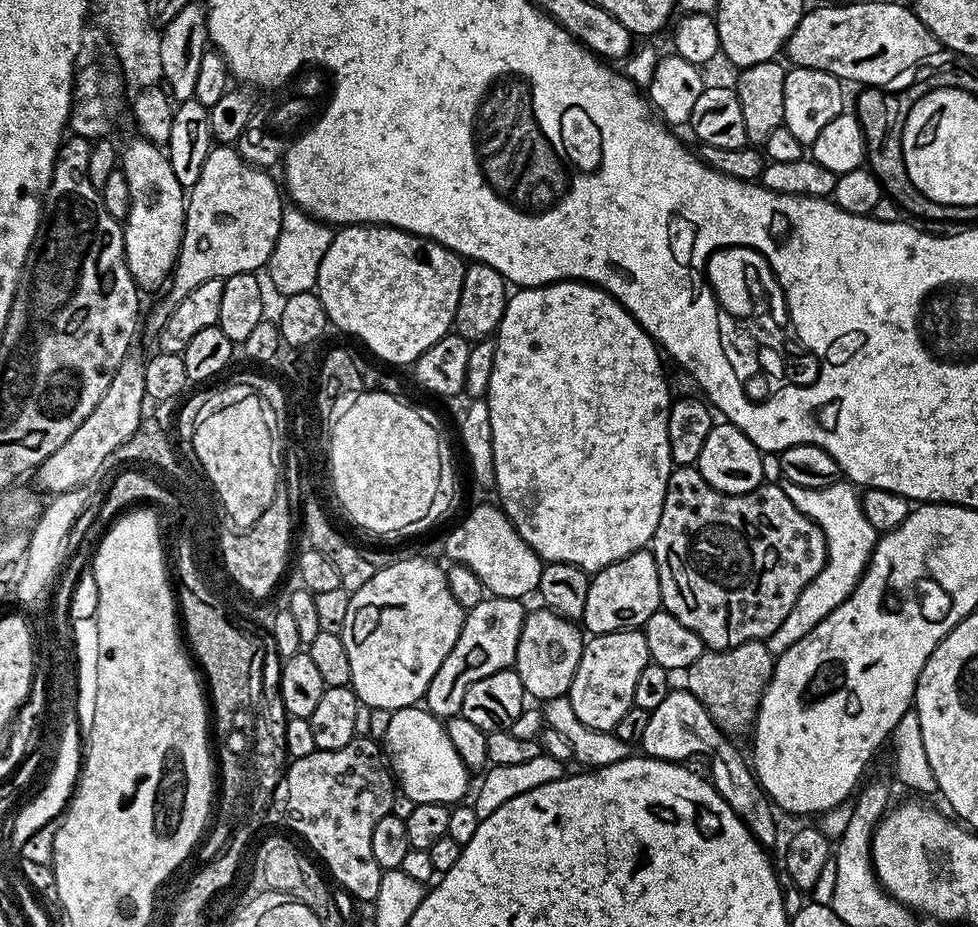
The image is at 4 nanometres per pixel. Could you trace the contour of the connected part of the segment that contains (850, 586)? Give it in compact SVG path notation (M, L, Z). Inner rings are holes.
M781 479L779 486L786 498L790 498L790 502L794 502L794 506L798 506L798 510L802 510L802 514L809 516L822 530L828 557L822 570L818 570L814 582L810 582L810 586L798 594L798 602L794 602L790 614L786 614L782 626L778 626L778 630L768 636L766 643L773 654L790 650L790 646L806 638L810 630L814 630L814 626L826 618L826 614L846 602L846 598L858 586L878 539L876 528L870 526L860 505L861 493L851 483L841 482L822 490L810 490L806 486L794 486L794 482Z

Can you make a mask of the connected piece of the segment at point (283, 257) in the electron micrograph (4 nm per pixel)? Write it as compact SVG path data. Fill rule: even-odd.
M295 206L284 209L282 226L278 230L278 238L274 242L274 250L266 265L266 273L272 279L274 287L280 291L281 297L302 294L315 289L318 278L318 266L322 266L322 258L326 258L326 250L330 250L333 229L322 220L316 220Z

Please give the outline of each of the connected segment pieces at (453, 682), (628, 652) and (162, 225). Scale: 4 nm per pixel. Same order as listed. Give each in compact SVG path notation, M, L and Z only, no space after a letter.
M489 595L478 602L478 606L467 609L458 642L454 642L454 650L446 654L446 662L438 666L438 674L434 674L426 693L426 708L433 715L439 718L460 715L462 698L466 698L466 690L470 690L478 678L515 665L518 638L526 615L522 605L519 599Z
M621 628L618 632L607 632L601 636L589 635L584 641L582 658L578 662L578 670L574 674L574 682L570 686L567 698L574 706L574 714L586 722L594 730L611 732L616 723L632 709L634 698L634 685L642 670L650 663L648 658L648 647L643 631L631 628Z
M135 138L123 145L118 156L119 171L126 174L130 186L130 210L122 221L124 257L137 289L156 288L172 274L180 253L184 233L186 190L174 178L174 170L163 147L149 140Z

